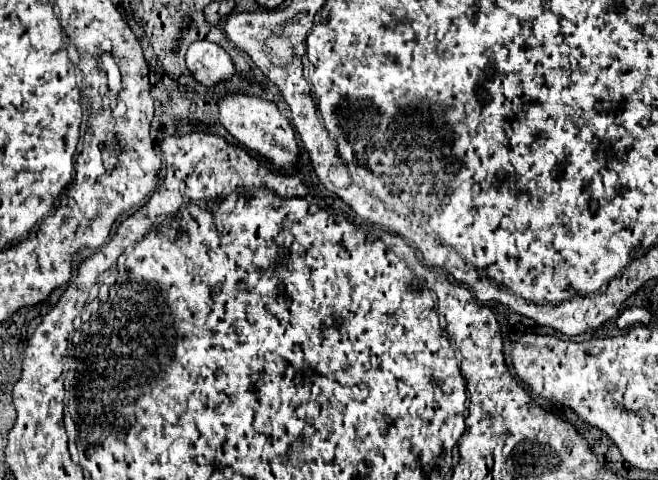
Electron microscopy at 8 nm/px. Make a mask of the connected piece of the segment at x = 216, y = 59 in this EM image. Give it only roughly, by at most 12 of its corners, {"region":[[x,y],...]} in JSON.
{"region":[[209,41],[187,51],[187,69],[205,89],[237,75],[229,53]]}

